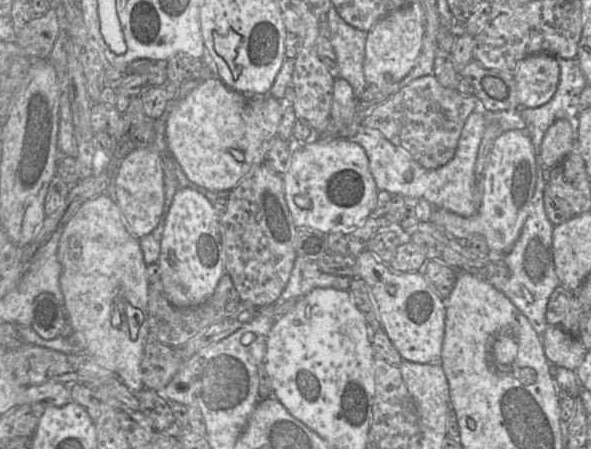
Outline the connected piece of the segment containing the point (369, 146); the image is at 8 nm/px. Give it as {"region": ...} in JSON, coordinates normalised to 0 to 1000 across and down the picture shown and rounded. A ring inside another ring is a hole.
{"region":[[[805,245],[794,256],[782,285],[768,347],[756,365],[739,376],[714,372],[687,332],[663,321],[638,287],[611,278],[594,310],[618,334],[626,383],[641,425],[677,432],[707,450],[724,450],[731,461],[792,486],[807,472],[814,454],[814,430],[805,421],[804,365],[822,285],[821,249]]]}

